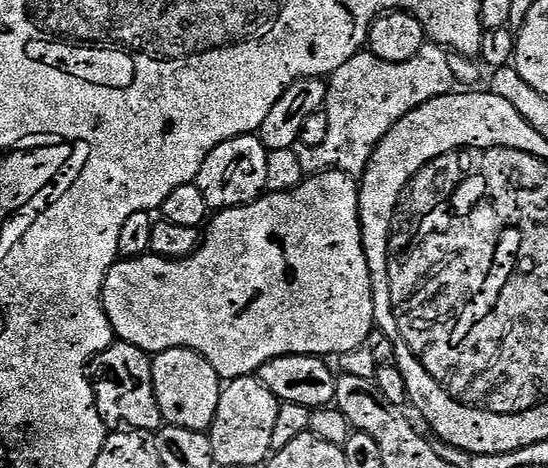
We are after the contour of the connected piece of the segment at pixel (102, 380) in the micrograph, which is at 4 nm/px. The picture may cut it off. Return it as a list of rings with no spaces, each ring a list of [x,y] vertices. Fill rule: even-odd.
[[[117,340],[95,359],[95,400],[106,431],[161,429],[163,419],[155,396],[153,358],[135,344]]]

